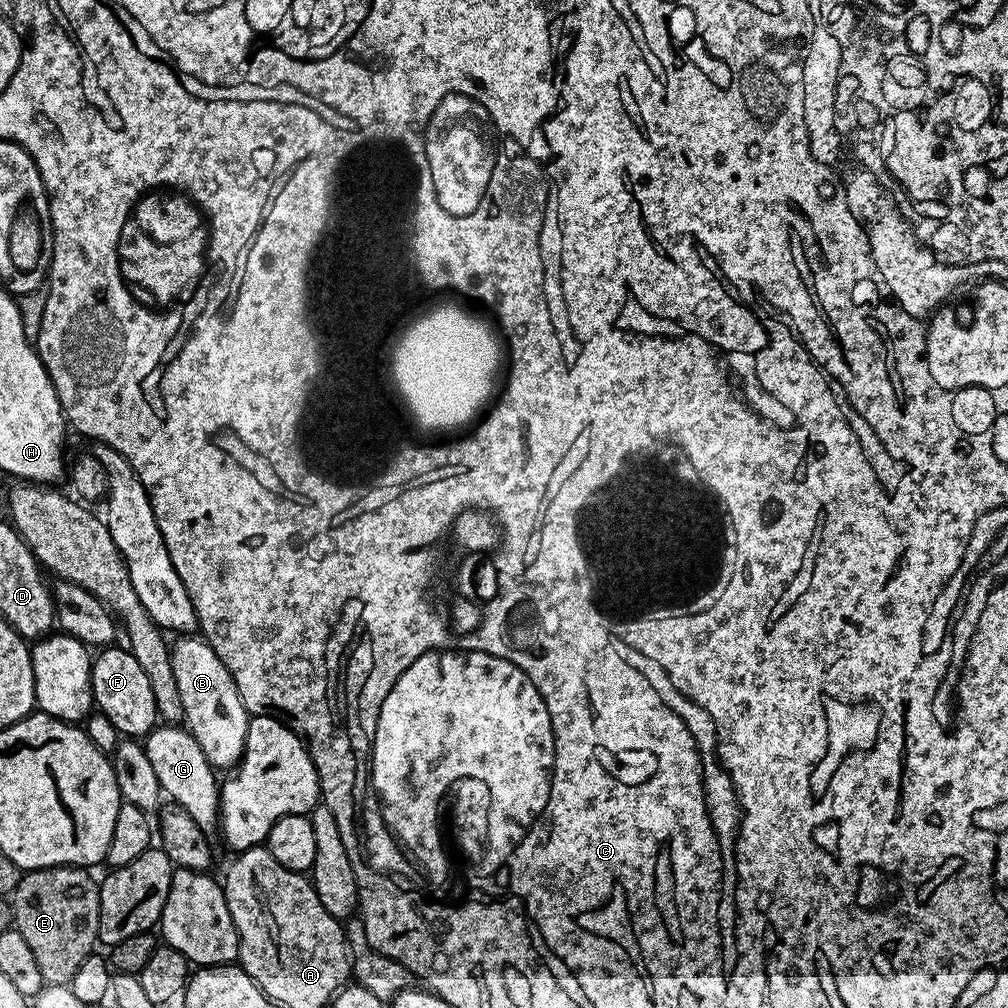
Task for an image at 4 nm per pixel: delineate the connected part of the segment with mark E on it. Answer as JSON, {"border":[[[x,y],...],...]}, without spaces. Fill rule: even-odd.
{"border":[[[71,865],[31,869],[21,877],[11,895],[15,931],[26,939],[47,985],[69,985],[78,967],[93,953],[93,946],[99,941],[99,883],[87,872],[87,869]]]}

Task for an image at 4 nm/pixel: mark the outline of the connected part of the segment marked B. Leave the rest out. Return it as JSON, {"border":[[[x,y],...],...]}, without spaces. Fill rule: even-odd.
{"border":[[[192,634],[185,635],[170,648],[174,682],[178,684],[178,698],[182,698],[183,723],[198,746],[202,746],[202,754],[206,754],[213,768],[232,770],[244,757],[250,717],[246,706],[242,706],[242,698],[238,694],[238,686],[234,686],[230,670],[226,670],[207,640],[196,638]]]}

